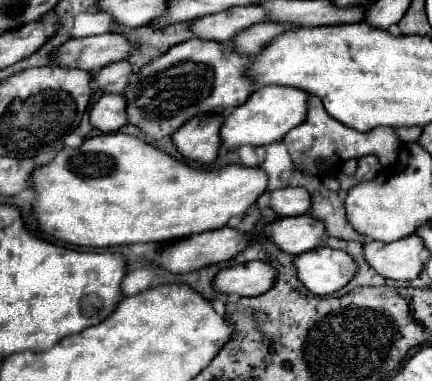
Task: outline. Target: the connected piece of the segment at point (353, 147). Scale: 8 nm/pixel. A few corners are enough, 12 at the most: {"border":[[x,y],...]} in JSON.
{"border":[[309,97],[305,123],[283,143],[295,165],[319,175],[319,163],[377,155],[395,163],[393,127],[357,131]]}

